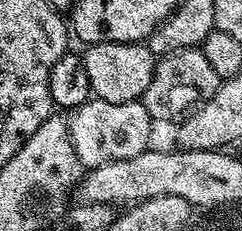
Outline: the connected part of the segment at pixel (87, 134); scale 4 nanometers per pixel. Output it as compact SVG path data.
M96 97L74 110L68 125L74 149L83 165L89 169L117 159L136 158L137 155L148 152L155 128L140 100L115 104Z

